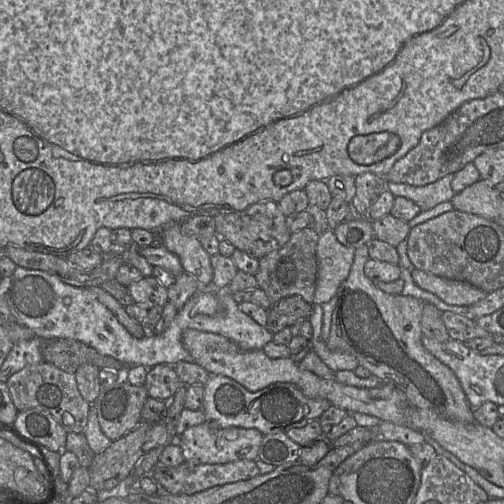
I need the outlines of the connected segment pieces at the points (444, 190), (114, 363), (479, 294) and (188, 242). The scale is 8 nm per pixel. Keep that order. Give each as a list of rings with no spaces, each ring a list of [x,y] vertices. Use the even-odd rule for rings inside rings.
[[[448,174],[424,186],[387,182],[387,190],[395,196],[410,199],[419,206],[421,211],[426,211],[442,202],[451,201],[455,194],[451,188],[453,177],[454,174]]]
[[[43,339],[41,343],[43,362],[51,363],[57,368],[75,374],[80,366],[92,364],[99,369],[125,372],[127,367],[119,360],[100,354],[93,347],[73,339]]]
[[[416,268],[411,275],[418,287],[449,305],[469,307],[487,296],[486,292],[469,283],[442,278]]]
[[[172,223],[161,229],[158,242],[179,257],[184,272],[193,275],[202,287],[213,287],[211,255],[199,239],[182,232],[181,223]]]

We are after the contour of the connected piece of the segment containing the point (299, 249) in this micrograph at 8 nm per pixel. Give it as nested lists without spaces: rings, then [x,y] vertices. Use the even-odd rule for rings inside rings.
[[[310,227],[292,233],[285,246],[259,259],[259,269],[254,275],[258,286],[265,291],[272,304],[290,296],[301,296],[313,304],[317,279],[317,244],[320,235]]]

